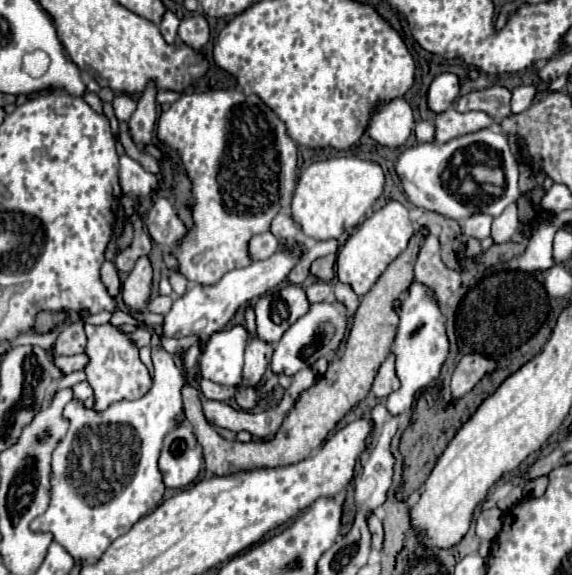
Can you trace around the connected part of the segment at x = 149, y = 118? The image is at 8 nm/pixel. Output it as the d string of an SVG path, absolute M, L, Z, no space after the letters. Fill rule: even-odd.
M148 84L148 88L138 96L138 108L130 118L130 136L134 144L146 152L146 146L152 142L152 132L156 126L156 86Z

